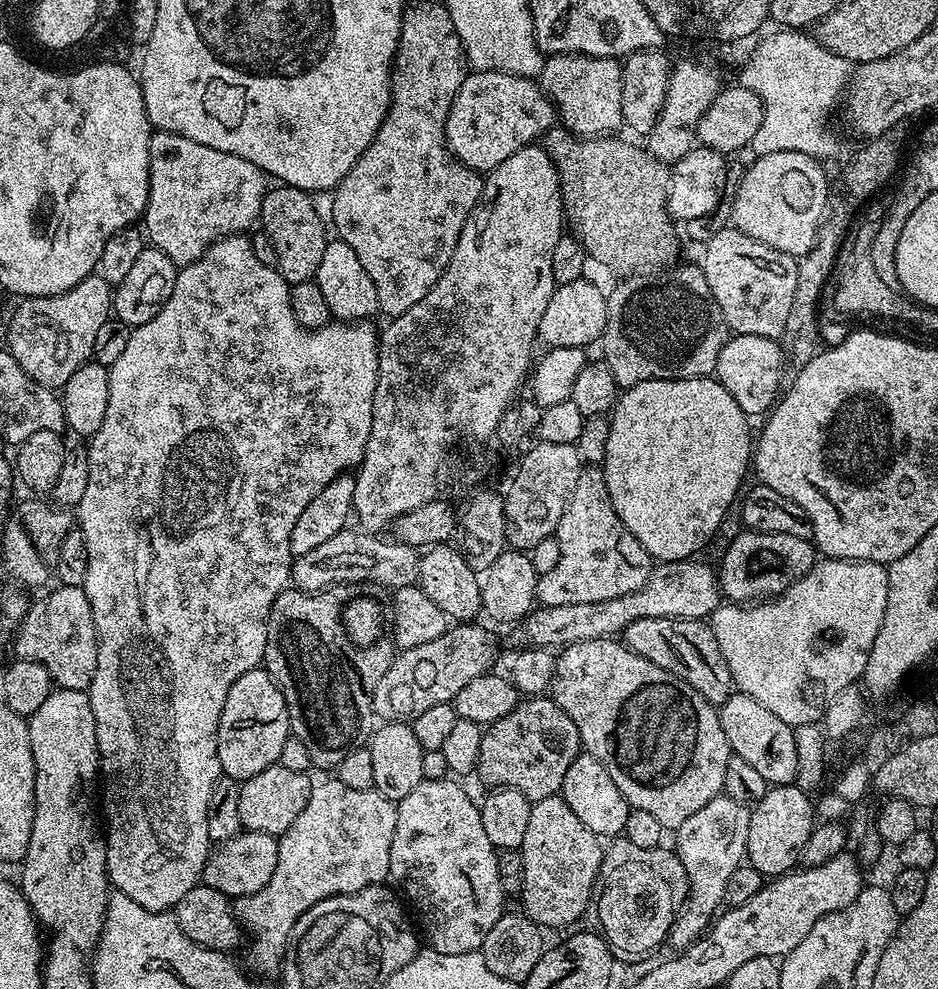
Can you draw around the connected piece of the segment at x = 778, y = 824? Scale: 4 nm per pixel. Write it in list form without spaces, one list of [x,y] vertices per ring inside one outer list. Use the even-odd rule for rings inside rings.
[[[795,783],[777,784],[769,787],[768,793],[751,805],[750,834],[748,835],[747,863],[754,866],[754,870],[761,872],[765,878],[775,878],[791,872],[797,867],[801,859],[801,852],[806,846],[814,827],[814,800],[807,792],[797,788]]]

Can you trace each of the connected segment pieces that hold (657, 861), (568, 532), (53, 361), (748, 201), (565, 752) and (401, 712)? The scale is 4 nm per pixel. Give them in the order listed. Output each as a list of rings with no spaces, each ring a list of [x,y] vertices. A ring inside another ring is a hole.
[[[623,838],[607,841],[602,858],[602,866],[596,875],[596,885],[592,888],[591,915],[596,915],[595,927],[599,929],[613,953],[625,952],[628,956],[640,956],[643,952],[652,952],[661,943],[667,941],[668,931],[674,918],[688,899],[688,879],[682,862],[675,851],[667,847],[647,848],[634,846],[634,842]]]
[[[581,467],[578,482],[570,494],[554,535],[558,542],[558,563],[554,570],[550,570],[550,574],[542,574],[536,582],[536,598],[543,606],[571,606],[620,598],[643,587],[653,572],[654,561],[646,546],[642,546],[642,542],[638,542],[638,538],[634,538],[634,534],[622,526],[622,518],[618,518],[618,514],[614,514],[614,506],[610,506],[603,467]]]
[[[98,274],[87,276],[78,286],[57,296],[30,296],[19,301],[20,305],[8,320],[8,353],[26,370],[36,384],[53,390],[63,389],[64,384],[78,370],[78,366],[92,360],[94,341],[102,322],[113,315],[113,285],[107,284]]]
[[[794,150],[757,155],[756,161],[744,169],[744,177],[735,185],[736,197],[730,203],[731,223],[741,232],[774,250],[782,250],[794,257],[802,257],[816,245],[820,219],[830,203],[828,180],[824,177],[825,165],[815,156],[807,156]]]
[[[543,695],[521,699],[510,714],[487,725],[483,734],[475,775],[481,776],[489,789],[513,788],[533,802],[559,793],[570,762],[582,752],[578,726],[570,722],[570,714]]]
[[[460,622],[455,626],[449,626],[446,634],[442,634],[442,638],[434,638],[434,642],[422,642],[422,646],[403,649],[393,659],[390,670],[382,674],[382,682],[378,682],[374,690],[373,713],[384,722],[411,722],[418,718],[418,714],[431,710],[433,706],[452,704],[462,686],[474,682],[474,678],[489,675],[491,668],[488,667],[496,660],[496,640],[486,629],[479,628],[478,625],[476,622]]]

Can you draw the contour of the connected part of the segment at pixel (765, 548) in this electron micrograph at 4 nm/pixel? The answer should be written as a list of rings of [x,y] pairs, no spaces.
[[[744,530],[730,542],[726,554],[718,561],[720,591],[732,602],[763,602],[781,596],[817,563],[818,552],[811,539]]]

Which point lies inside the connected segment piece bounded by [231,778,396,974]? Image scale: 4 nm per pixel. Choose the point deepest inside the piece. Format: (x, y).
(340, 844)

